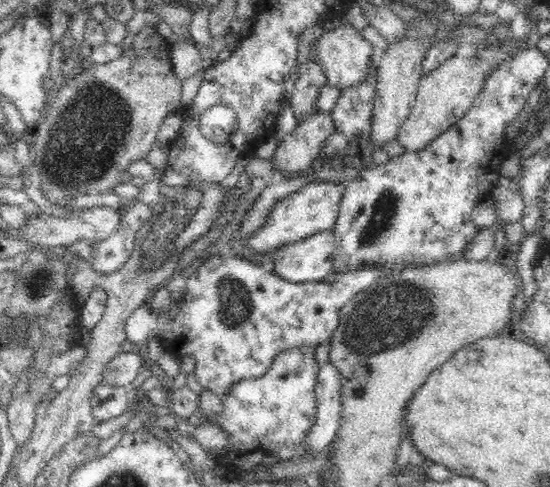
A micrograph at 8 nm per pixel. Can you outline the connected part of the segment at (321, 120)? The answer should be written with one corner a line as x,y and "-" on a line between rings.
331,111
310,115
279,142
275,157
272,158
276,173
281,177
308,173
311,163
324,149
326,139
334,134

